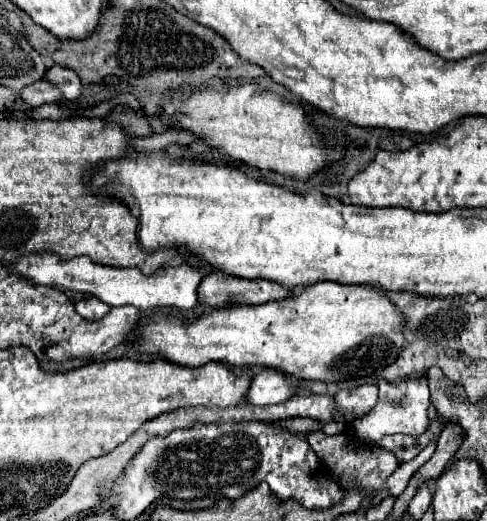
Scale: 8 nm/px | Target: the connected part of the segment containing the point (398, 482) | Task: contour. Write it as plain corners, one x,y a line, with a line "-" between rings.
430,442
422,456
418,456
416,460
412,460
412,462
408,462
408,464
400,464
400,468
398,468
390,478
388,478
390,496
398,496
398,494
408,486
410,478
414,476
414,472
416,472
424,462
428,462
428,460
430,460
430,456
434,454
434,448
436,448
436,442

